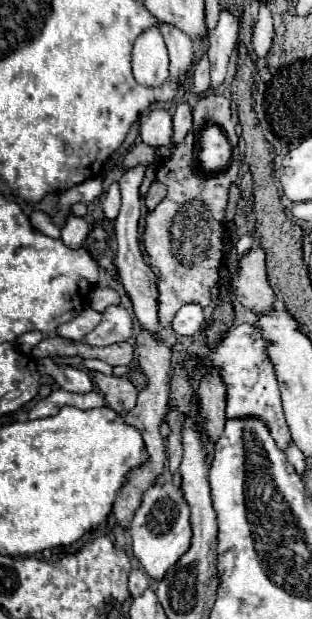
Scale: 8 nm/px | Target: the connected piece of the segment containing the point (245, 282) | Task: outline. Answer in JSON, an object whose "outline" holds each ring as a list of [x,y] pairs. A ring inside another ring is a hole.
{"outline":[[[251,248],[239,260],[239,276],[231,282],[235,298],[255,314],[271,310],[273,290],[265,274],[265,252],[261,248]]]}

